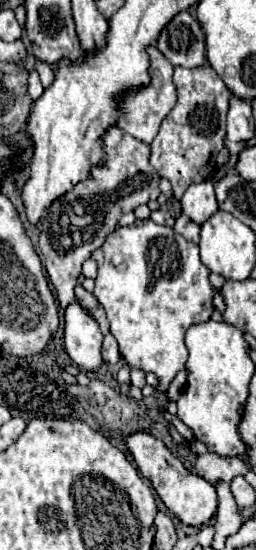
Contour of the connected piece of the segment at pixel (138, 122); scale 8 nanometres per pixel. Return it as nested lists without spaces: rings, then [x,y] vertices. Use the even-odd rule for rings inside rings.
[[[148,46],[146,48],[148,56],[150,56],[150,84],[148,86],[140,86],[140,88],[132,88],[132,90],[124,90],[118,96],[118,120],[116,126],[122,128],[124,132],[128,132],[130,136],[144,140],[146,144],[150,144],[164,120],[164,116],[172,110],[172,104],[176,104],[176,88],[172,84],[172,72],[174,66],[168,64],[168,60],[164,60],[164,56],[160,56],[160,50],[156,46]]]

